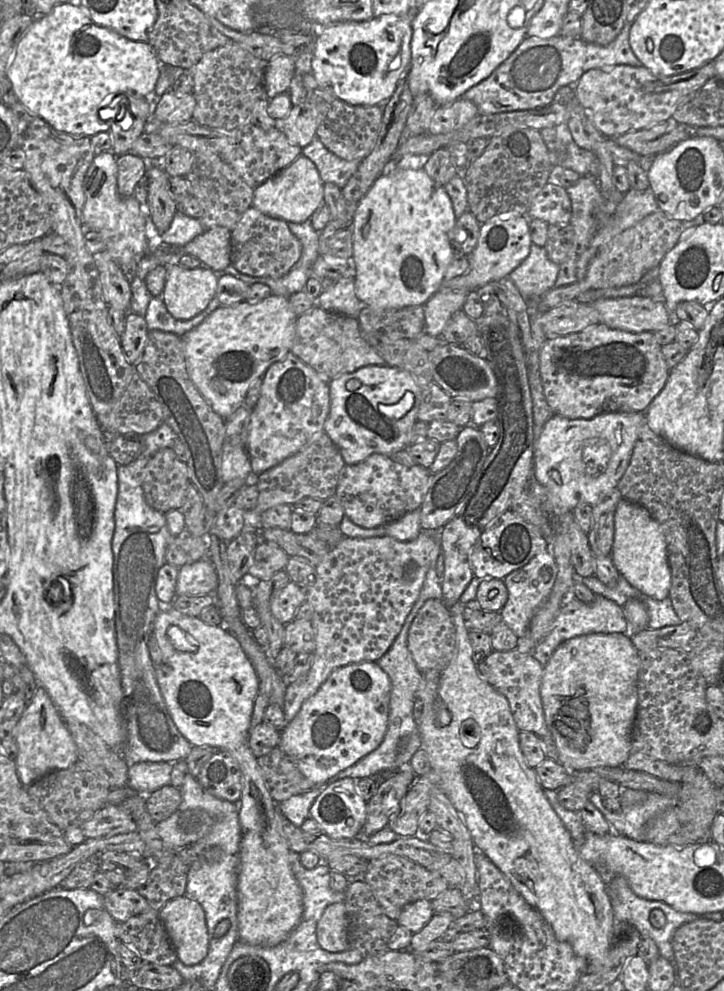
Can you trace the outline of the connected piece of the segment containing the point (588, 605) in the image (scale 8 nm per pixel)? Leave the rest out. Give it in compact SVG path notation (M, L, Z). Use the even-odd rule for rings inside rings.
M571 594L561 607L552 630L538 642L531 654L544 667L554 651L566 640L592 633L629 633L630 625L624 615L623 608L614 601L601 595L595 596L592 602L583 602Z

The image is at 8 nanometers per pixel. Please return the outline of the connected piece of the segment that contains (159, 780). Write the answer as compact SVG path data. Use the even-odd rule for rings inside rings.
M140 762L129 766L127 786L148 795L170 785L174 762Z

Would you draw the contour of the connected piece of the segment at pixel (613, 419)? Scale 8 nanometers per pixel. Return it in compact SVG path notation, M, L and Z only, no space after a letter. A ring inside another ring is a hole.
M606 412L590 419L569 419L552 414L534 441L532 477L545 486L558 506L573 511L579 503L594 506L607 497L625 473L631 459L645 412Z

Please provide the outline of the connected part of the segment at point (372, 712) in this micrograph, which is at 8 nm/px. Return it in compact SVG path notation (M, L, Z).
M365 661L336 668L281 731L279 747L315 786L326 784L331 777L354 765L381 744L388 725L390 692L390 679L376 662Z

